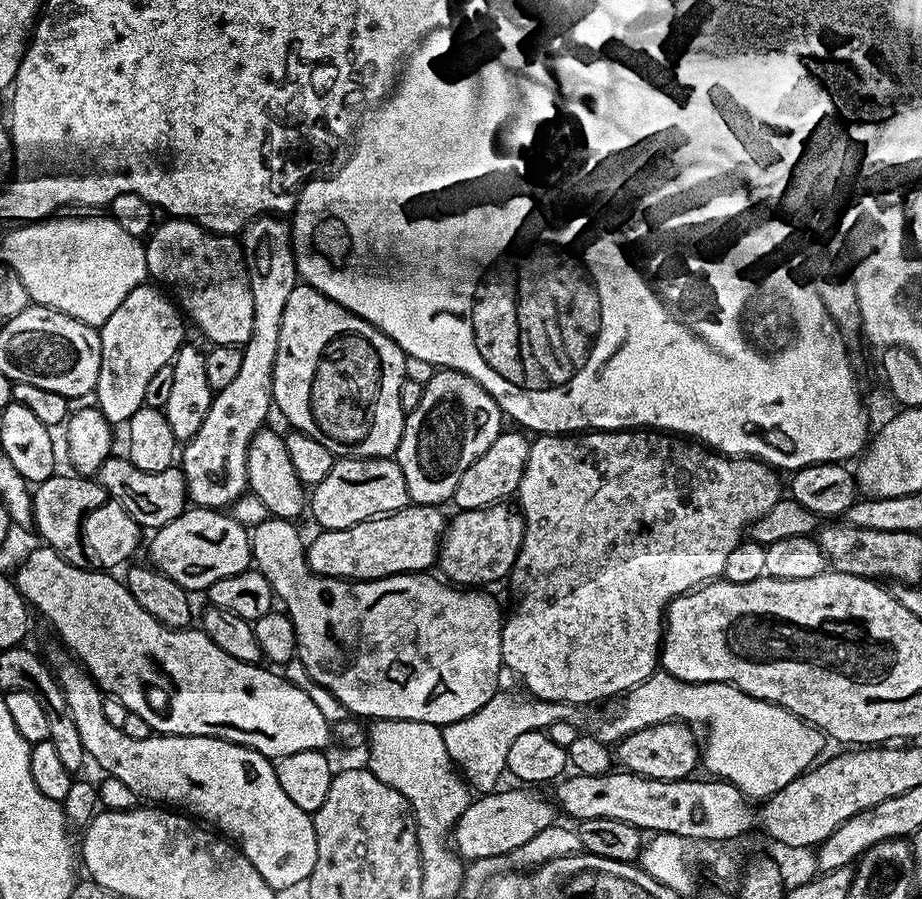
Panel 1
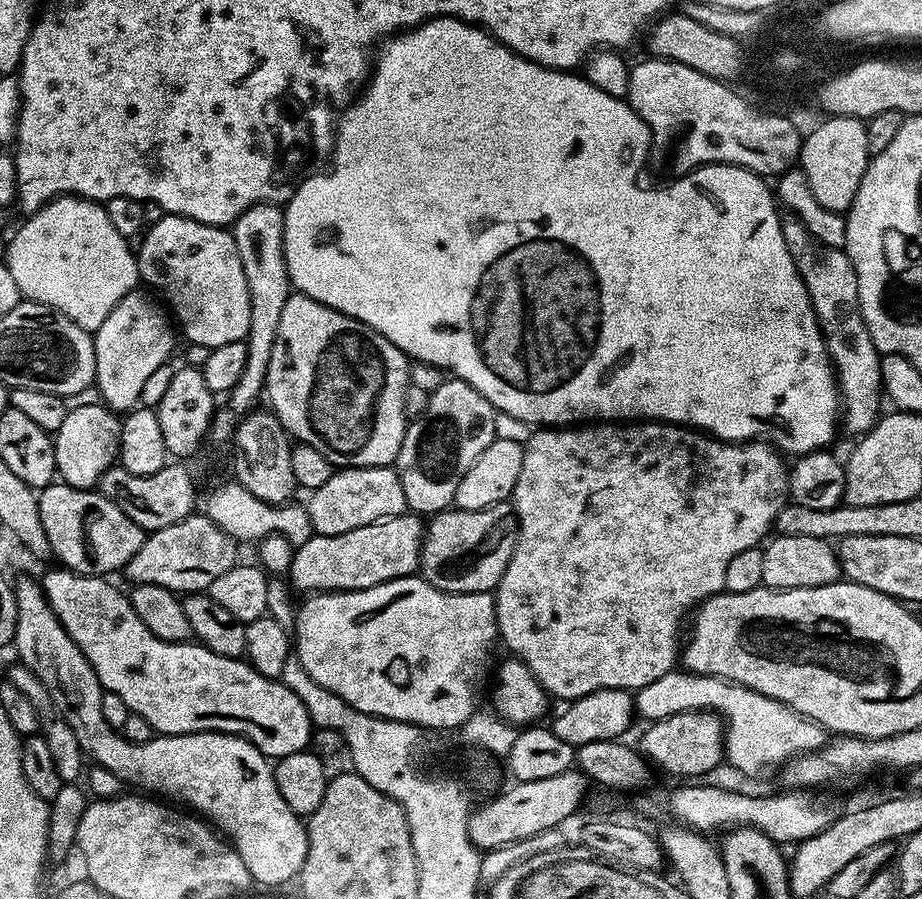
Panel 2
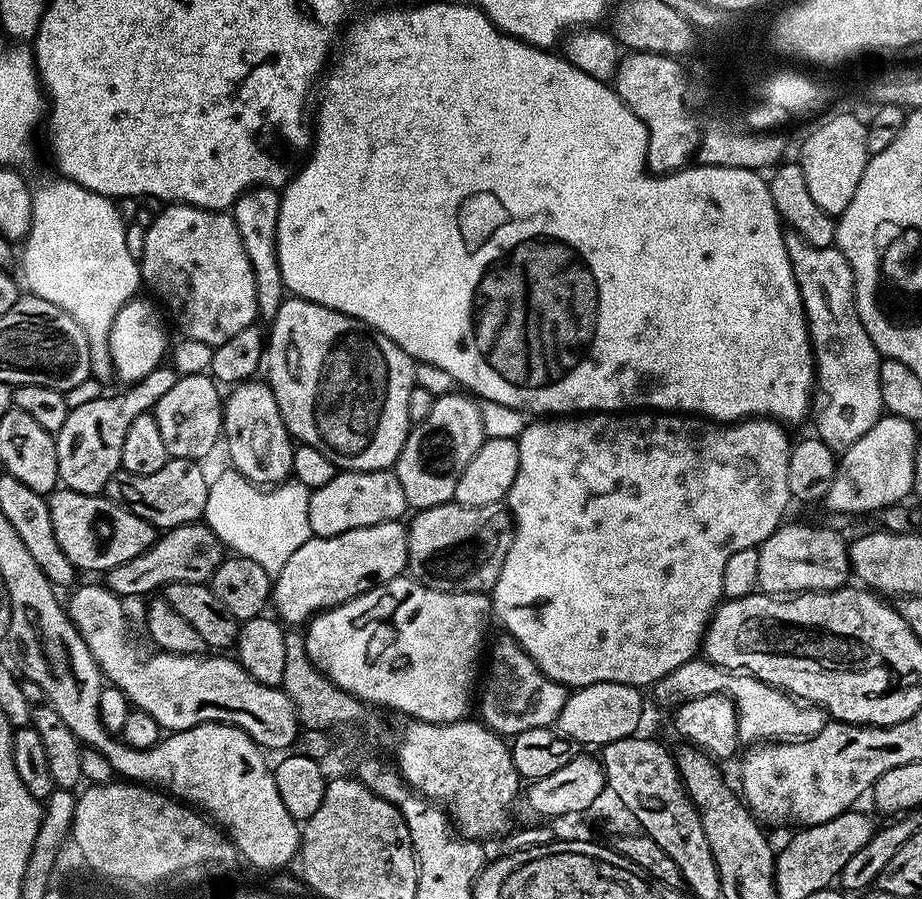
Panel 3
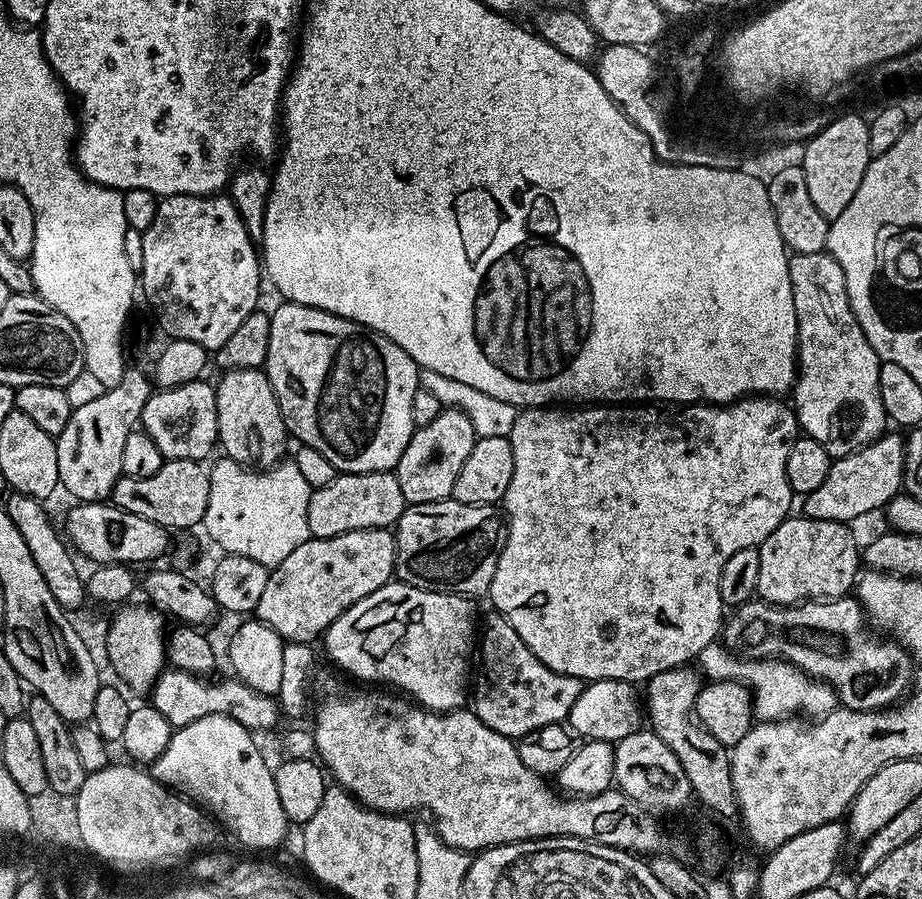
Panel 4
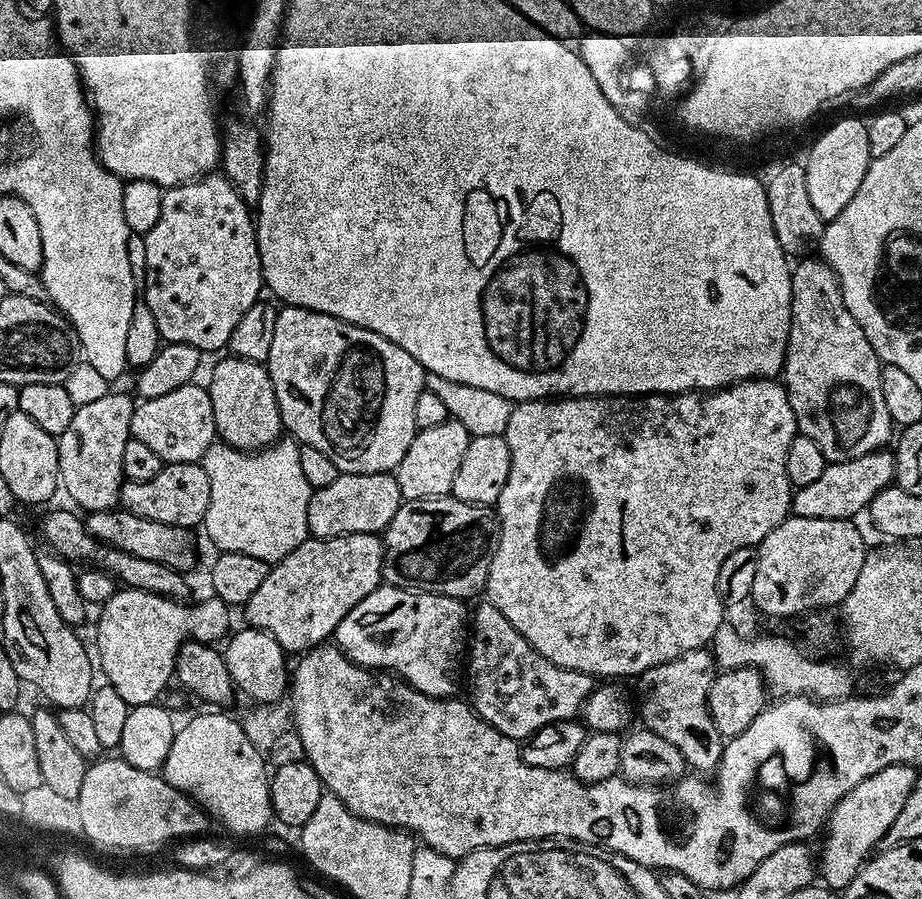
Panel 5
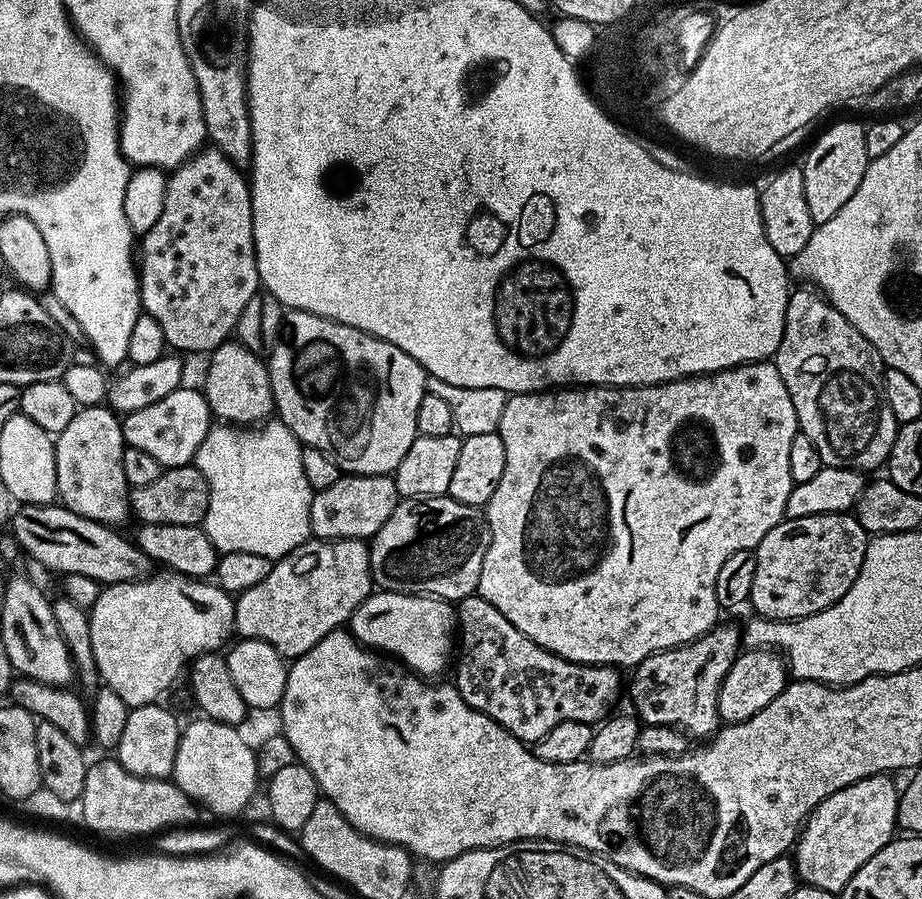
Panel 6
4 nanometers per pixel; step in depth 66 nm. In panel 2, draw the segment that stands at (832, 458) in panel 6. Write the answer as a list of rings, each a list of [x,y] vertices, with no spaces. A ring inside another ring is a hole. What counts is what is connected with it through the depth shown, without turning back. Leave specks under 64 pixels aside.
[[[791,214],[781,215],[782,238],[786,238],[786,246],[790,250],[790,258],[794,258],[794,266],[810,294],[812,303],[810,312],[820,323],[822,343],[828,348],[828,359],[831,360],[836,374],[836,382],[842,401],[842,424],[852,435],[859,438],[874,427],[881,415],[882,389],[880,386],[880,357],[870,334],[866,330],[866,322],[860,313],[858,298],[858,278],[854,266],[850,262],[844,248],[826,246],[802,226],[802,222]]]

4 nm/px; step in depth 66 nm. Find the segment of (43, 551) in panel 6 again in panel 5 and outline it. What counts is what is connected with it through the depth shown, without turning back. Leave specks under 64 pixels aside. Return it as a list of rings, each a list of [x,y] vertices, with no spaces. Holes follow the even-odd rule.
[[[48,512],[44,516],[44,521],[40,524],[40,532],[44,535],[44,540],[49,549],[57,556],[64,557],[69,562],[76,560],[92,560],[95,567],[105,571],[113,580],[119,582],[125,588],[137,588],[153,592],[159,596],[170,596],[174,600],[183,601],[188,592],[188,584],[185,573],[176,572],[170,566],[149,562],[147,558],[134,558],[134,554],[126,554],[117,548],[109,548],[108,545],[95,540],[88,533],[88,525],[83,519],[75,516],[72,512]]]

